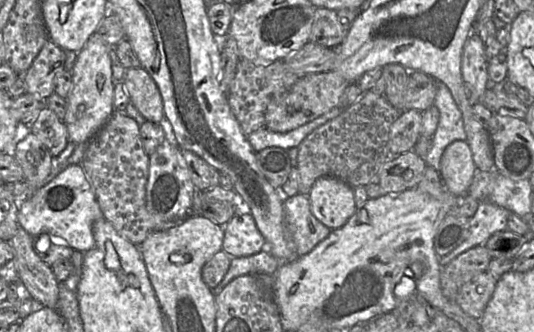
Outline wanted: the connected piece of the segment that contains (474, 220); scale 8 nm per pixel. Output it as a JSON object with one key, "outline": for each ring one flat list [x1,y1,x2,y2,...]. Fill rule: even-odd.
{"outline":[[489,200,480,201,477,211,470,219,468,237,450,253,439,258,440,265,443,267,470,248,484,245,494,233,508,230,511,214,510,210]]}

